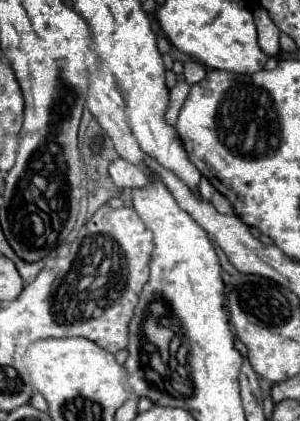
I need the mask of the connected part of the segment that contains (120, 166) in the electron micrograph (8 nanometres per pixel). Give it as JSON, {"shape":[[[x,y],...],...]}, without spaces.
{"shape":[[[122,158],[114,160],[110,166],[108,166],[108,174],[112,178],[112,182],[116,184],[116,188],[142,188],[146,186],[148,178],[146,178],[146,172],[136,166],[136,164],[130,164]]]}

